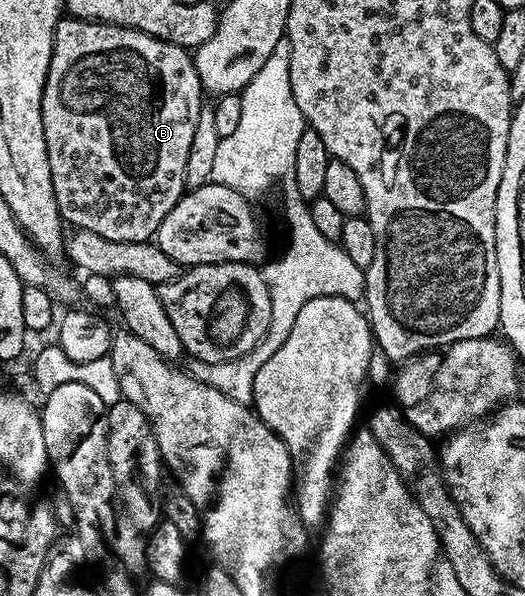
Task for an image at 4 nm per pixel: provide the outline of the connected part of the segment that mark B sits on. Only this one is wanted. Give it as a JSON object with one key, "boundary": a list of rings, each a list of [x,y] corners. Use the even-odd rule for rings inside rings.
{"boundary":[[[62,18],[53,35],[51,66],[47,70],[43,90],[43,134],[47,142],[47,162],[51,162],[51,182],[55,186],[55,202],[61,211],[61,219],[74,229],[90,231],[113,242],[145,242],[156,237],[163,218],[181,201],[187,189],[187,154],[191,154],[191,138],[195,138],[195,126],[203,107],[201,79],[193,65],[190,49],[181,48],[166,40],[143,34],[134,28],[114,24],[100,24],[97,20]]]}

